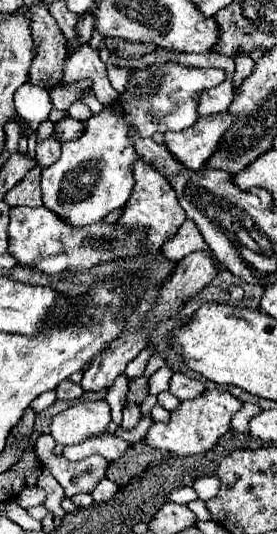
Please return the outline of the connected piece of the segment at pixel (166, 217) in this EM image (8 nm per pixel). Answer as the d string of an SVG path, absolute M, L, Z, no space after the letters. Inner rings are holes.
M144 161L134 163L134 179L136 179L134 191L132 191L130 201L126 203L124 213L118 219L118 223L126 225L126 227L146 227L146 231L148 231L146 243L150 245L150 249L154 253L158 253L160 247L164 245L164 241L168 241L176 235L178 227L186 219L186 213L182 211L170 183L166 183L166 179L162 179L162 175L158 175L158 171L154 171L154 167L150 167L148 163L144 163Z

